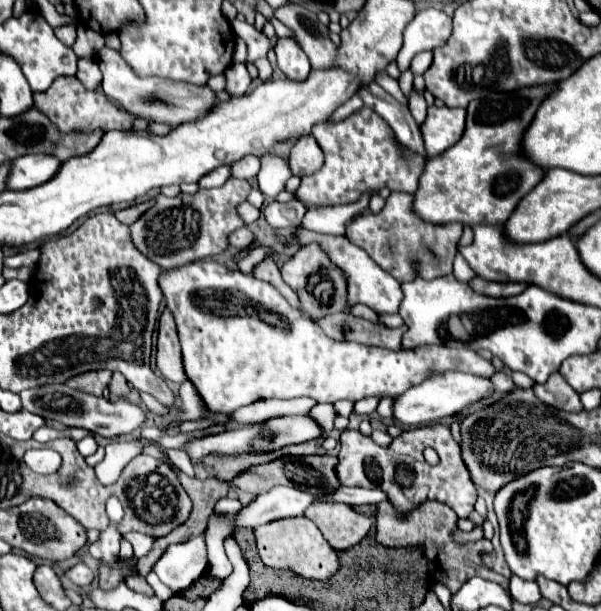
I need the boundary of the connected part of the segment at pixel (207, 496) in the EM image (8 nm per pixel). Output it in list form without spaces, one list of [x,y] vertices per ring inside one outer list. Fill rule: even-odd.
[[[181,471],[177,475],[179,475],[179,481],[181,481],[183,489],[187,491],[187,495],[193,501],[193,511],[191,511],[189,519],[183,525],[179,525],[165,537],[156,539],[153,543],[153,549],[137,561],[137,573],[141,577],[145,577],[145,573],[151,571],[155,561],[165,553],[165,549],[170,545],[184,543],[187,539],[191,539],[191,537],[199,535],[201,531],[205,531],[207,521],[213,515],[215,503],[221,497],[225,497],[227,489],[229,489],[229,483],[223,483],[223,481],[217,481],[217,479],[201,481],[197,477],[187,477]]]

